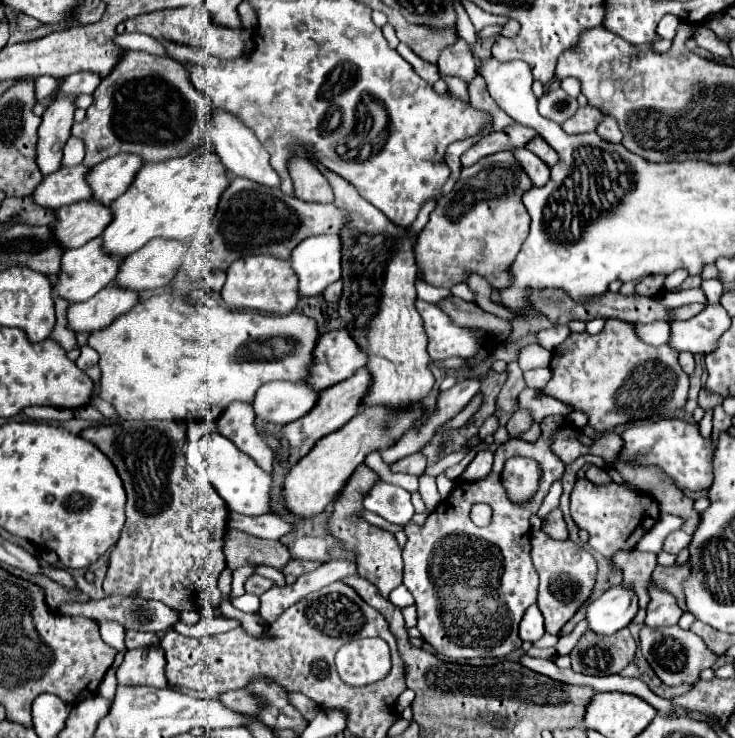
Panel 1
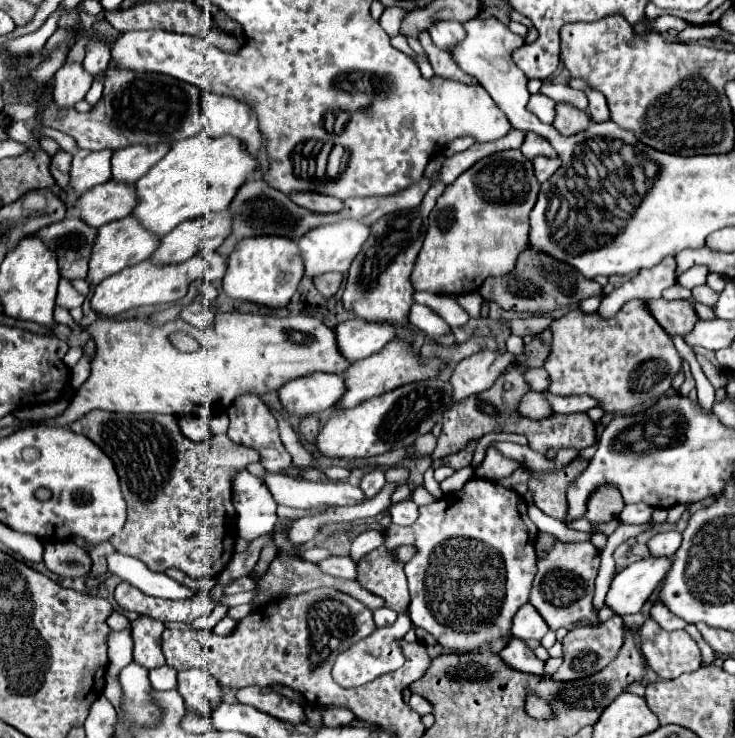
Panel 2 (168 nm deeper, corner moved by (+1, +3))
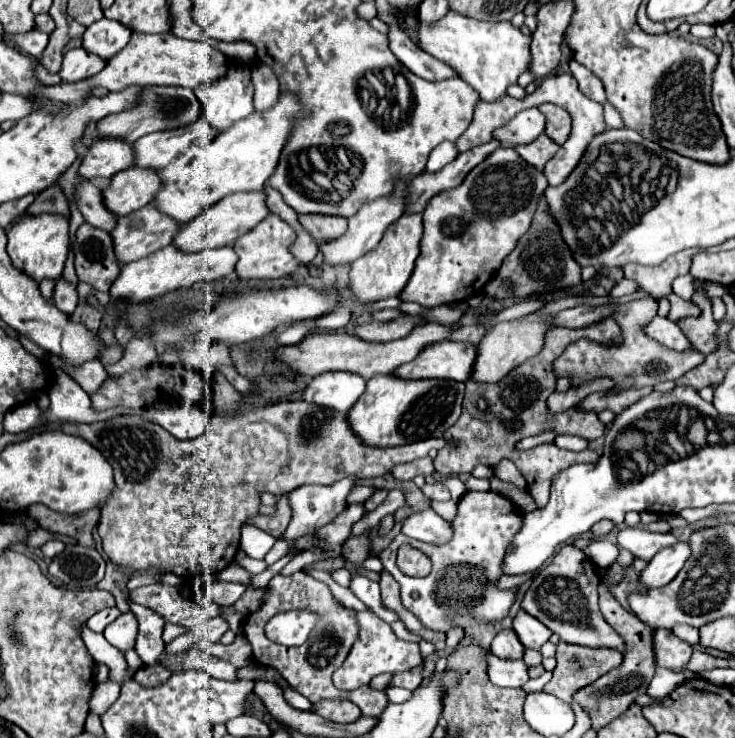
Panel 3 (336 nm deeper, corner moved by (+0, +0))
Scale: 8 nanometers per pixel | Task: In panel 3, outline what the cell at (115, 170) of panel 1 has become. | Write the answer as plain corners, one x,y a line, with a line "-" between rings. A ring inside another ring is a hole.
202,116
184,128
146,134
144,138
134,142
136,150
134,166
162,170
200,136
210,136
210,138
216,136
214,126
210,126
210,122
206,122
206,118

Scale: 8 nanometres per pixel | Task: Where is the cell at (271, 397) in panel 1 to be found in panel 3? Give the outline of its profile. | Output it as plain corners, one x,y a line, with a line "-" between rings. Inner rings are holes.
326,372
322,376
312,378
312,382
306,384
304,400
334,408
338,412
348,412
354,402
364,394
366,380
352,372

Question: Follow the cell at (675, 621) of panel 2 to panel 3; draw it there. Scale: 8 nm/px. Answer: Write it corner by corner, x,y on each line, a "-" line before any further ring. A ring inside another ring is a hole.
674,626
672,630
678,638
682,638
684,642
688,642
690,646
698,644
698,628
692,628
692,626

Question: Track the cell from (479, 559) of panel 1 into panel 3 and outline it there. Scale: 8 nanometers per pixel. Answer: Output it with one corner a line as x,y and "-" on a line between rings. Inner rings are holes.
466,492
458,502
458,514
452,520
454,538
446,546
426,546
404,534
396,536
392,544
378,554
384,568
400,584
400,600
426,628
448,632
452,626
466,628
468,624
502,620
514,604
516,588
498,590
496,582
502,576
502,554
510,538
522,526
522,514
510,500
496,492
-
402,544
410,544
432,560
432,572
426,578
404,576
396,566
396,552

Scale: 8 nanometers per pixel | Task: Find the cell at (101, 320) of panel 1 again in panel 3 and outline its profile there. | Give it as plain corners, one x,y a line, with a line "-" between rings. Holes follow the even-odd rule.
170,244
164,250
156,250
148,258
124,264
120,270
120,276
116,278
116,282
110,288
110,296
126,300
126,302
144,302
144,300
156,298
158,294
166,294
166,292
176,290
176,288
192,286
200,280
224,278
230,272
234,272
236,260
238,258
230,246
214,248
214,250
202,250
196,254
186,254
180,248
176,248
174,244

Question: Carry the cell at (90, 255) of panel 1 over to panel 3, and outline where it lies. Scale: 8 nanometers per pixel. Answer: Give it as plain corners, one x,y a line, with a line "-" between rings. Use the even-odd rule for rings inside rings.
148,204
144,208
140,208
138,212
132,212
128,216
122,216
118,220
118,226
110,232
112,238
114,238
114,250
116,250
116,258
120,264
128,264
128,262
134,262
134,260
140,260
140,258
146,258
150,256
152,252
172,244
172,240
176,238
180,230
180,222
176,222
174,218
170,218
168,214
160,212
156,208
156,204

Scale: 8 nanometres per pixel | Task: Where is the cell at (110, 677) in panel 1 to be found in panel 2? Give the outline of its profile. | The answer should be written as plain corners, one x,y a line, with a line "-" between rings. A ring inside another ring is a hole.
113,631
109,635
109,667
107,673
117,677
123,667
133,661
133,639
131,631

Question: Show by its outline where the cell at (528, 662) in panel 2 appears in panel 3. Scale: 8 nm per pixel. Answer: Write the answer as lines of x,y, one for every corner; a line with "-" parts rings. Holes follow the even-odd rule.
512,628
500,630
494,636
490,648
492,648
492,654
498,658
522,658
524,656
524,646

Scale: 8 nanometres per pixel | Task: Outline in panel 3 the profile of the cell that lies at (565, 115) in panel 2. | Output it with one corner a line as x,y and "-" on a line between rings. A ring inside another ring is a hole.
542,104
540,110
546,116
546,130
544,132
554,142
564,144
566,138
568,138
568,134
570,134
570,122
572,122
570,114
564,108
556,106
556,104

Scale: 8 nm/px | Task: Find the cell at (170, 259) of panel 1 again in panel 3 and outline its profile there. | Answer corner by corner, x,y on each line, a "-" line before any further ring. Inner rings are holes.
250,190
242,194
230,194
230,198
222,198
222,202
206,208
194,222
188,222
180,228
176,236
176,246
184,252
202,252
206,248
222,248
232,246
236,238
250,232
258,222
262,222
268,216
266,206
266,192
264,190

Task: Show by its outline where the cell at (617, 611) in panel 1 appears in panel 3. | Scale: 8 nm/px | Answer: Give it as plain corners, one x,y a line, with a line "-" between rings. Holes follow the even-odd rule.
676,542
670,548
660,550
646,566
646,570
642,570
642,586
644,588
662,588
668,582
672,582
672,578
676,578
676,574
682,570
684,562
690,558
692,550
688,542

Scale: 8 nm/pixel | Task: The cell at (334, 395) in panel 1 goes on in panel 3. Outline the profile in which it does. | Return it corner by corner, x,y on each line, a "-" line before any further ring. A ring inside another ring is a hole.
454,340
436,342
434,346
426,346
426,350
422,350
422,354
414,362
402,364
394,372
394,376
400,376
400,378
446,378
446,380
466,382
472,376
476,356
478,356
478,346
472,342
454,342

